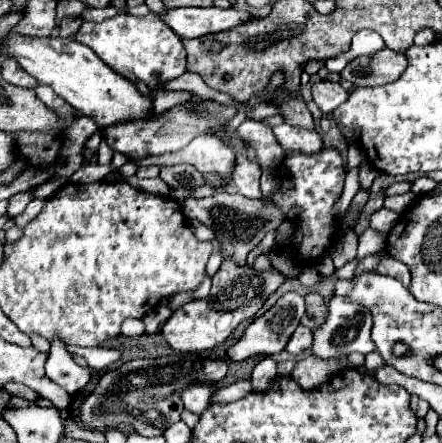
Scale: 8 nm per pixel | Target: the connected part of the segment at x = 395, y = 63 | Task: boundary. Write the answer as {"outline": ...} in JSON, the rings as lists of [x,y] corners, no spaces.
{"outline":[[[383,49],[373,57],[359,57],[341,71],[341,79],[351,81],[355,87],[377,87],[397,81],[407,69],[403,53]]]}

